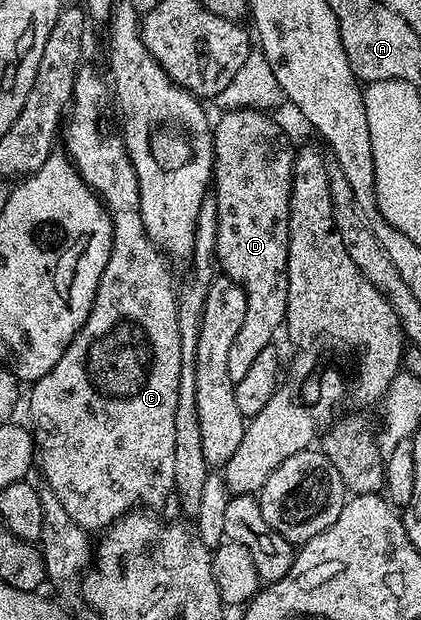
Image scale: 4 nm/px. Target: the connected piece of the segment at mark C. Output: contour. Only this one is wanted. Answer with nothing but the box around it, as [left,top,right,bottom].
[29,63,181,531]

